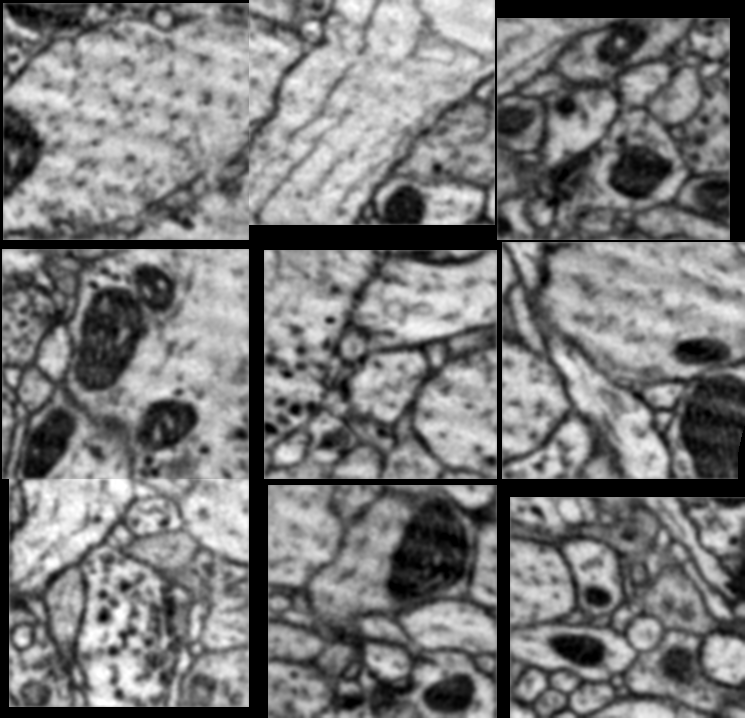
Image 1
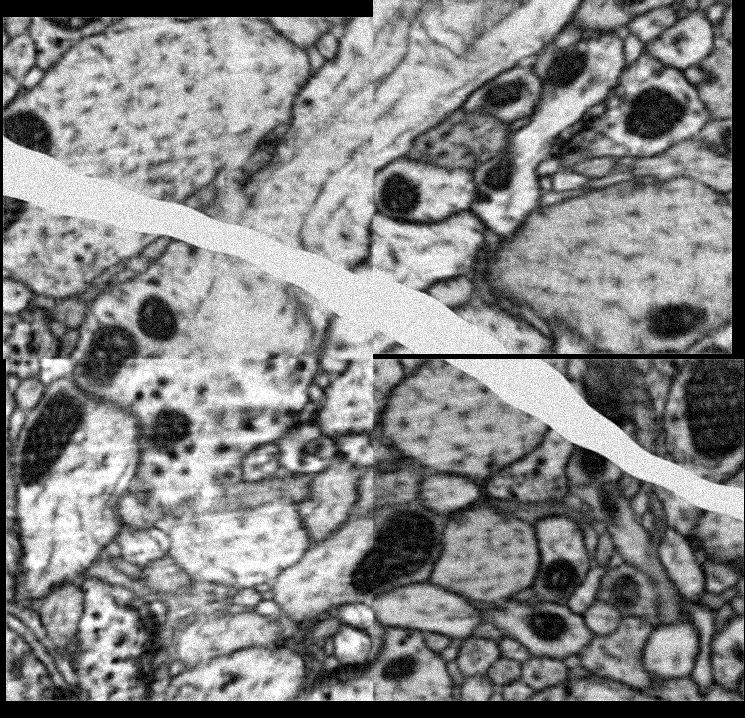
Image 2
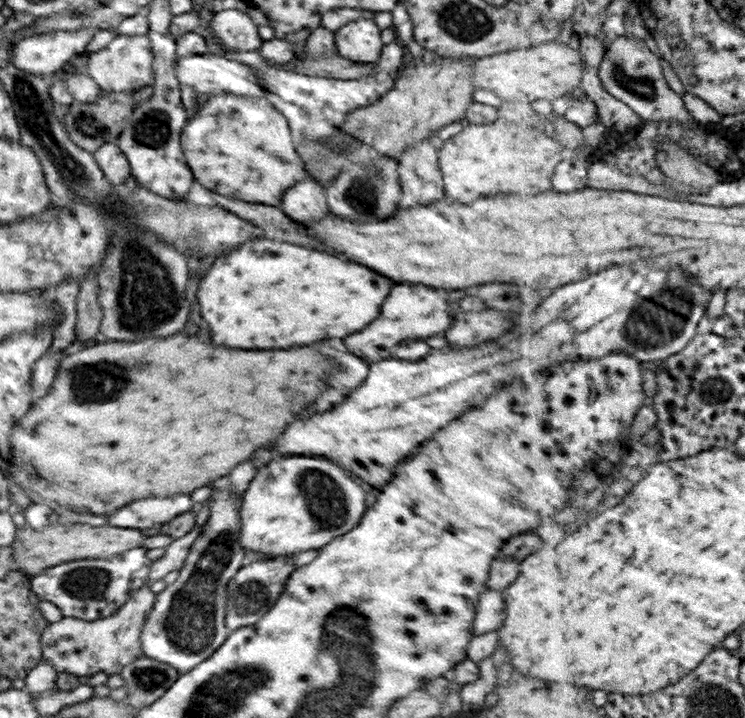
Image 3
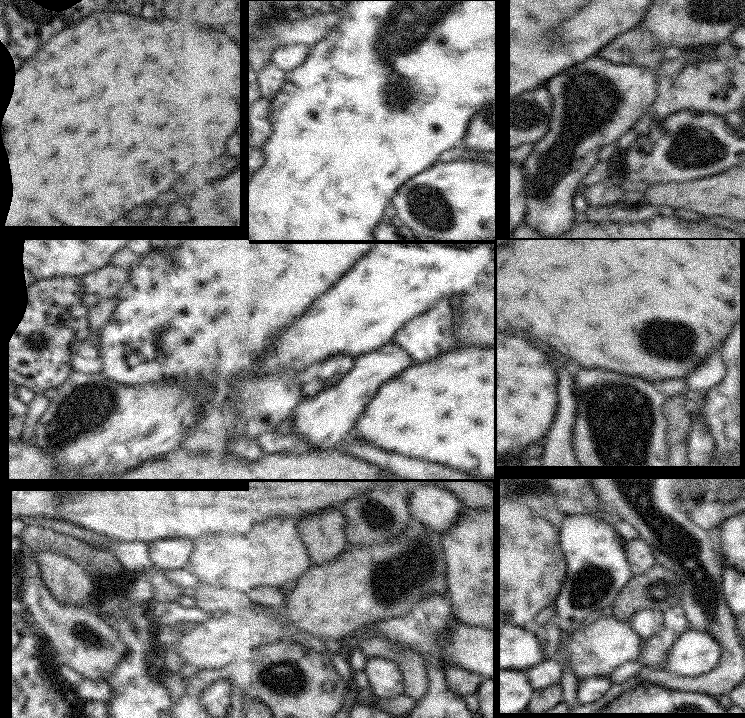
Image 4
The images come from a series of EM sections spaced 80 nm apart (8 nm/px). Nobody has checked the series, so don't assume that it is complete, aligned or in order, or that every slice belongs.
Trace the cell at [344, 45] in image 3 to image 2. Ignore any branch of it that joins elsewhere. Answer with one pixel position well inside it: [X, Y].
[351, 644]

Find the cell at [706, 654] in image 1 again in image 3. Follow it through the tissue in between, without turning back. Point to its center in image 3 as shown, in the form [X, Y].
[39, 54]

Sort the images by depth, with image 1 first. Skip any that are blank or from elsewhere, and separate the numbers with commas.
1, 2, 4, 3

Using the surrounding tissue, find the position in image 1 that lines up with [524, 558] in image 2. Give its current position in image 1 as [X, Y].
[554, 582]

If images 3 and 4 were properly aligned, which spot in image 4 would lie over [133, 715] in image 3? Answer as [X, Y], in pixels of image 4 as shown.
[658, 16]

